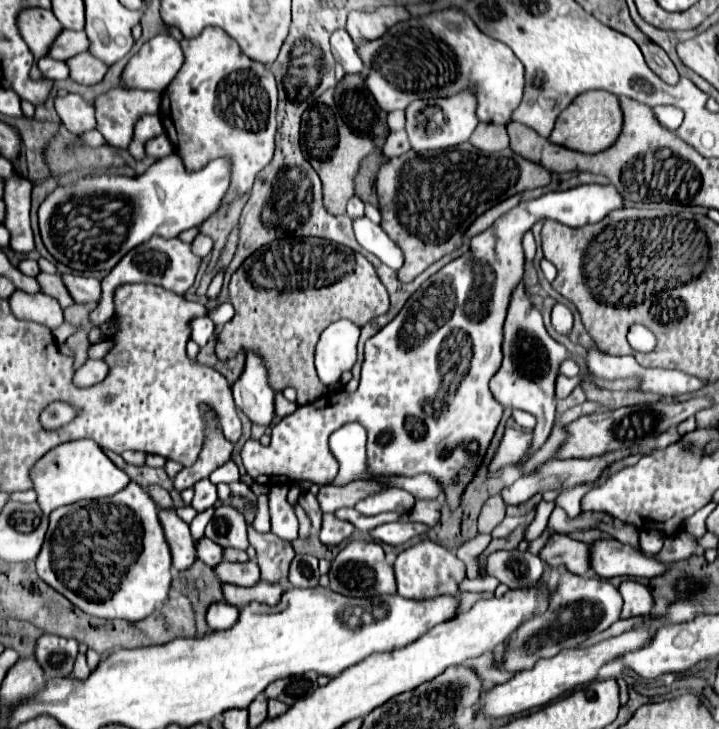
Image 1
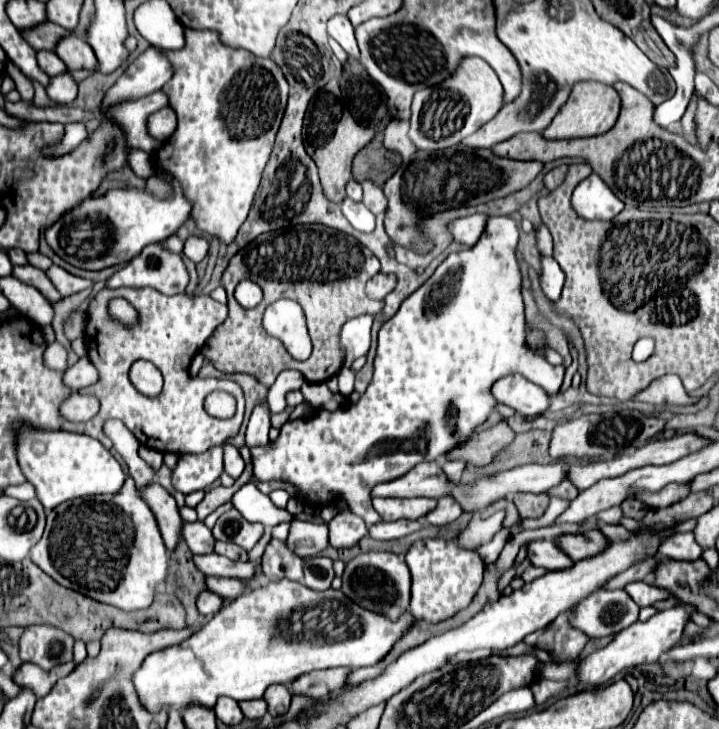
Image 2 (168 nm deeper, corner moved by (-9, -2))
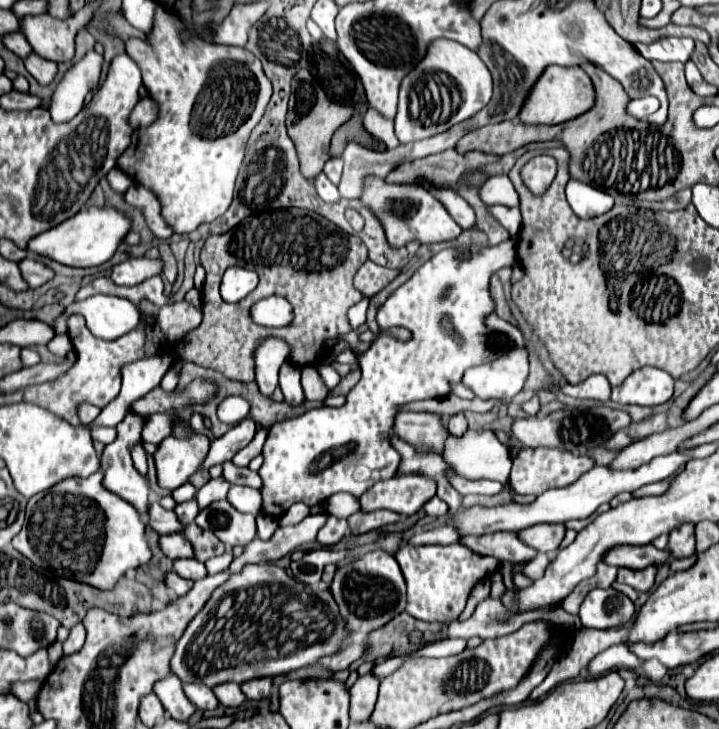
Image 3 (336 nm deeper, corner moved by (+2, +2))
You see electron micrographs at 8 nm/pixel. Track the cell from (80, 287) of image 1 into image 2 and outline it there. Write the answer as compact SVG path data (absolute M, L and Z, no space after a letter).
M50 266L50 268L46 270L46 274L48 274L48 278L52 280L52 284L58 288L58 292L60 292L62 296L72 296L72 294L76 294L76 292L82 292L82 290L94 286L92 280L74 276L74 274L66 272L66 270L60 268L60 266Z

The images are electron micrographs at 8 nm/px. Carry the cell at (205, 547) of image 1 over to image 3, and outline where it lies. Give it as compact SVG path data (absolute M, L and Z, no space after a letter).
M151 502L149 506L149 522L147 522L157 534L173 534L173 532L181 532L183 526L179 522L179 518L175 516L175 512L165 510L159 502Z

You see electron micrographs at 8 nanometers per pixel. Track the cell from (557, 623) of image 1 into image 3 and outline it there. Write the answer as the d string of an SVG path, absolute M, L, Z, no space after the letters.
M595 588L581 604L581 624L585 628L619 628L635 614L635 604L613 588Z

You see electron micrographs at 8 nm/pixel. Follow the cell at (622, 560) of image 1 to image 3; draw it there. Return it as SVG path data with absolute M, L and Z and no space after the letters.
M541 524L541 526L529 526L525 530L519 530L517 536L527 546L533 546L537 552L557 552L561 540L563 540L565 528L563 524Z

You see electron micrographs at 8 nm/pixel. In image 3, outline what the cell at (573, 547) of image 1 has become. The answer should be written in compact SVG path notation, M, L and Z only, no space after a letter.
M493 532L485 536L465 536L461 544L483 556L495 556L501 562L529 562L535 558L535 550L525 546L515 532Z

